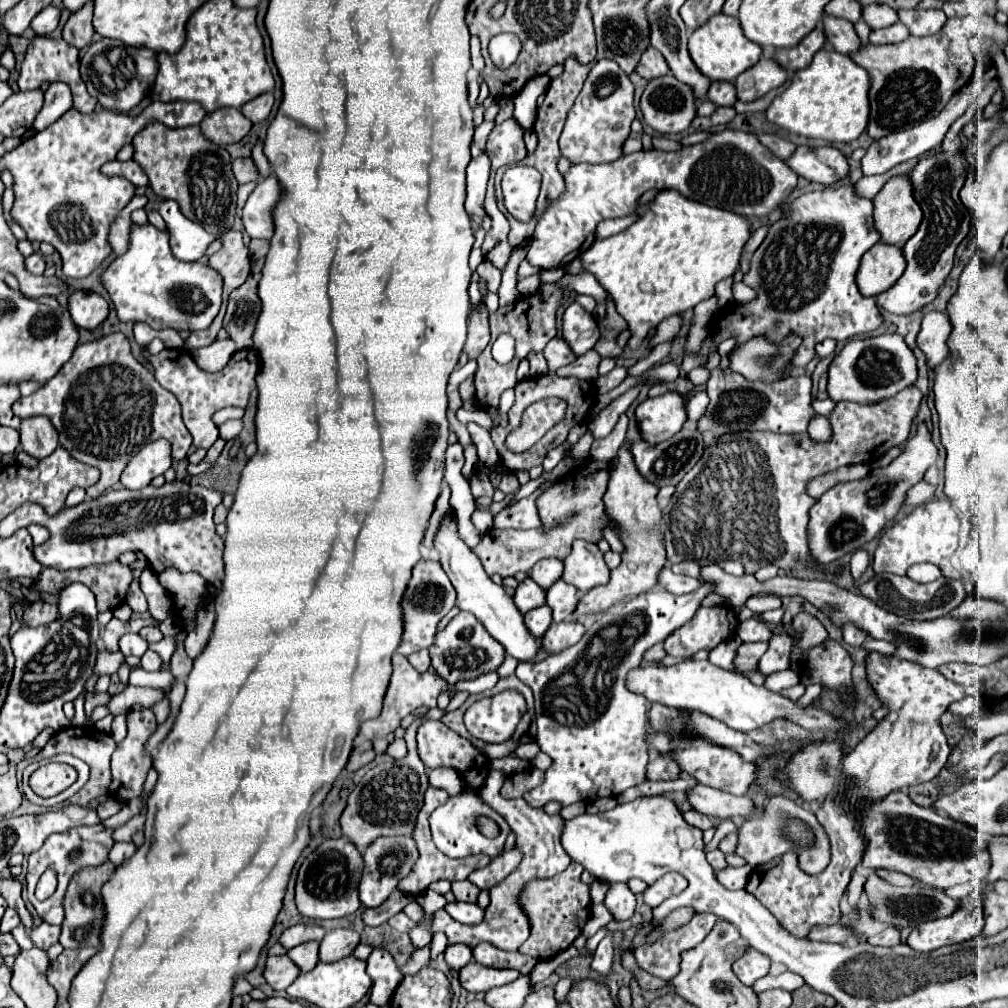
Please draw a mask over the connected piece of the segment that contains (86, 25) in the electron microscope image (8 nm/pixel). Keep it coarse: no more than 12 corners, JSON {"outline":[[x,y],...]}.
{"outline":[[93,2],[73,12],[63,38],[85,48],[93,38]]}

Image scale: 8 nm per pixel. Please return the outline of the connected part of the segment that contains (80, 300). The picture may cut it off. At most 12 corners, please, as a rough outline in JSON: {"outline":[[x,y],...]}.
{"outline":[[75,290],[69,312],[79,328],[95,330],[109,314],[97,294]]}

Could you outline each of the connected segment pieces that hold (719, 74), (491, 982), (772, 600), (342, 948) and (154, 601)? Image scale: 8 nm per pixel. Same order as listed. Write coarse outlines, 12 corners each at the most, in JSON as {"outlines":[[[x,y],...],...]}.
{"outlines":[[[711,16],[689,54],[711,80],[733,82],[757,64],[761,46],[739,18]],[[469,962],[459,982],[469,992],[487,992],[519,978],[517,970]],[[759,594],[747,600],[747,608],[757,614],[781,606],[775,594]],[[331,930],[321,940],[319,960],[337,962],[359,944],[355,930]],[[145,568],[139,584],[148,612],[161,622],[173,614],[173,598]]]}

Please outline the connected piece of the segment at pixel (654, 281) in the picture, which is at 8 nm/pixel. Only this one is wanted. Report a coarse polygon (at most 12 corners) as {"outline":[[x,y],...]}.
{"outline":[[661,190],[581,254],[631,330],[711,298],[747,218]]}

